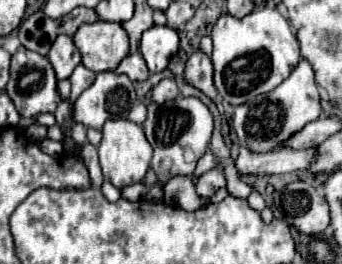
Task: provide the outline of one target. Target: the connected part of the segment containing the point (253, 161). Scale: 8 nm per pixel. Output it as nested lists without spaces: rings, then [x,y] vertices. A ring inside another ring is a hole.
[[[248,145],[240,147],[240,155],[236,159],[236,167],[242,175],[246,173],[288,173],[296,169],[306,169],[314,157],[314,149],[306,151],[294,151],[294,149],[282,149],[282,151],[270,151],[270,153],[256,153],[250,151]]]

